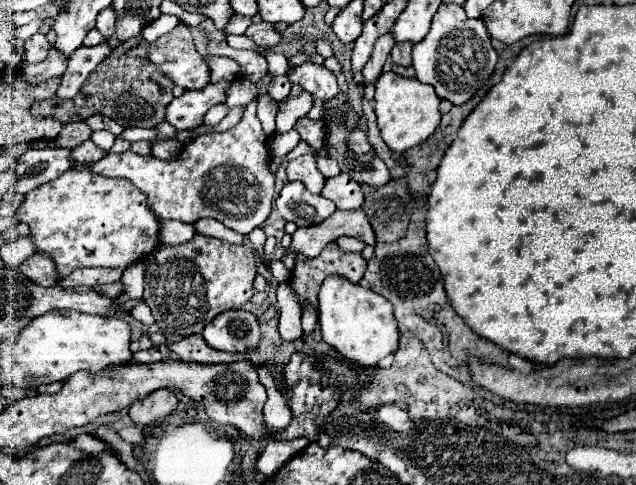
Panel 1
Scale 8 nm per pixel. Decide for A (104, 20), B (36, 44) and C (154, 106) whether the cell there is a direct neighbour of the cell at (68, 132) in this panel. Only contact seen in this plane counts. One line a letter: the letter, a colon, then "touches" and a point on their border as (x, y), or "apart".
A: apart
B: apart
C: touches (74, 121)

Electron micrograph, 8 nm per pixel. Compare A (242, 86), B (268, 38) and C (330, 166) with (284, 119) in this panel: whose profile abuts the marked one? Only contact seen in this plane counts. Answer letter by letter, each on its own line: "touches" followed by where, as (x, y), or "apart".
A: apart
B: apart
C: apart

